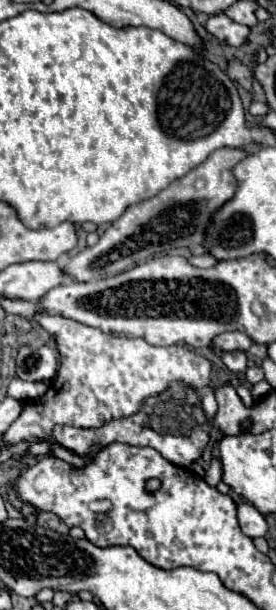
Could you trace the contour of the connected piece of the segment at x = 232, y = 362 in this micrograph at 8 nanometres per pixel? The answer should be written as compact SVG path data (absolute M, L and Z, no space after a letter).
M231 351L231 353L225 353L223 355L223 363L229 371L233 373L241 373L243 367L247 365L247 359L243 357L243 351Z

